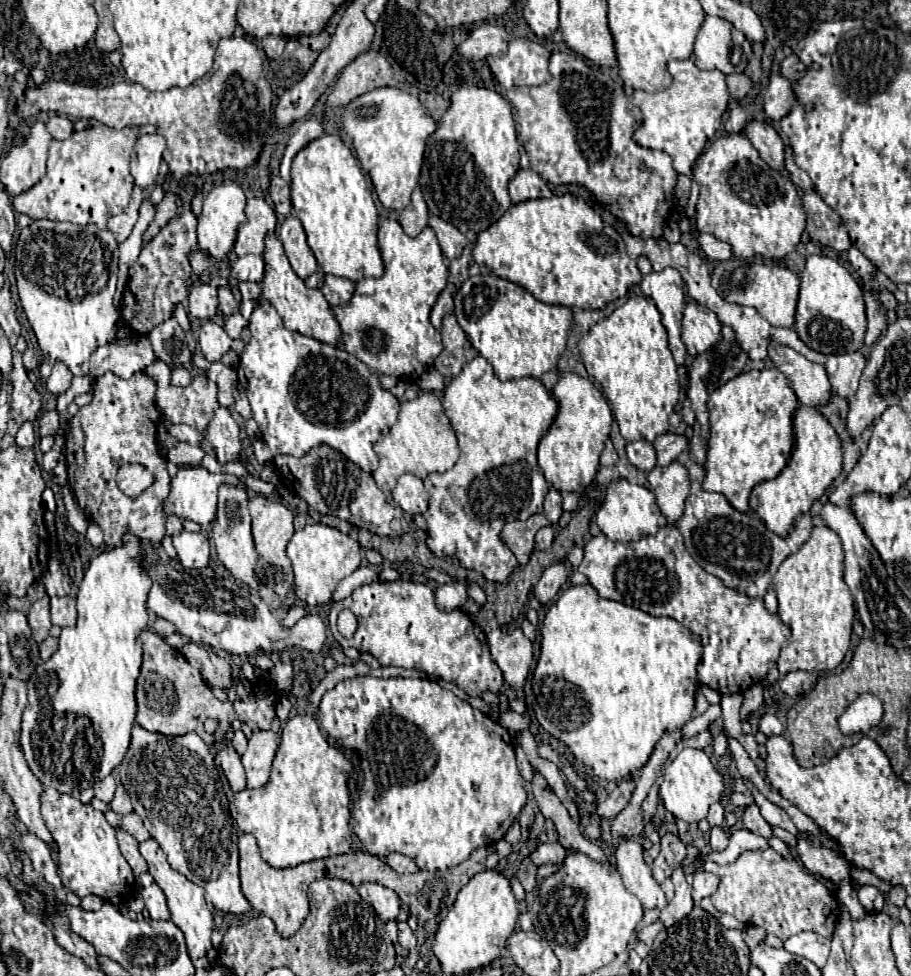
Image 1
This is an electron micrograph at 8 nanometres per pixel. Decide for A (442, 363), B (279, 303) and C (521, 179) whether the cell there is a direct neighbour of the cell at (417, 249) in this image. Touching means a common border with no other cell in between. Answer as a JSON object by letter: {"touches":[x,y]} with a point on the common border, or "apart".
{"A":{"touches":[442,347]},"B":{"touches":[339,325]},"C":"apart"}

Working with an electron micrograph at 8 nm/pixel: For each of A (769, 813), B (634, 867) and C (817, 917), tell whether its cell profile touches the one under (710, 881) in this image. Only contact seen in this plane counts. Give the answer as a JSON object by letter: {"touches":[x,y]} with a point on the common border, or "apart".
{"A":"apart","B":"apart","C":{"touches":[713,873]}}

